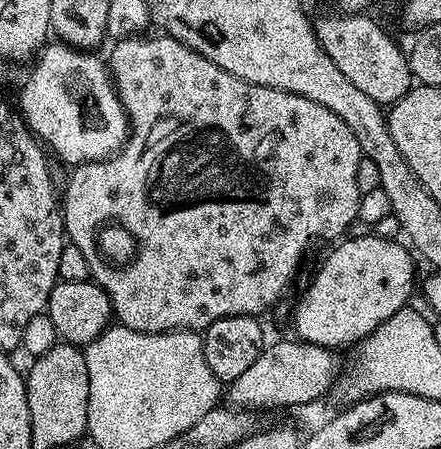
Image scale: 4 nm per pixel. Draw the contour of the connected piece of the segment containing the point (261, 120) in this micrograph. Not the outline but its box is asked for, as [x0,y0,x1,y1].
[63,37,363,332]

